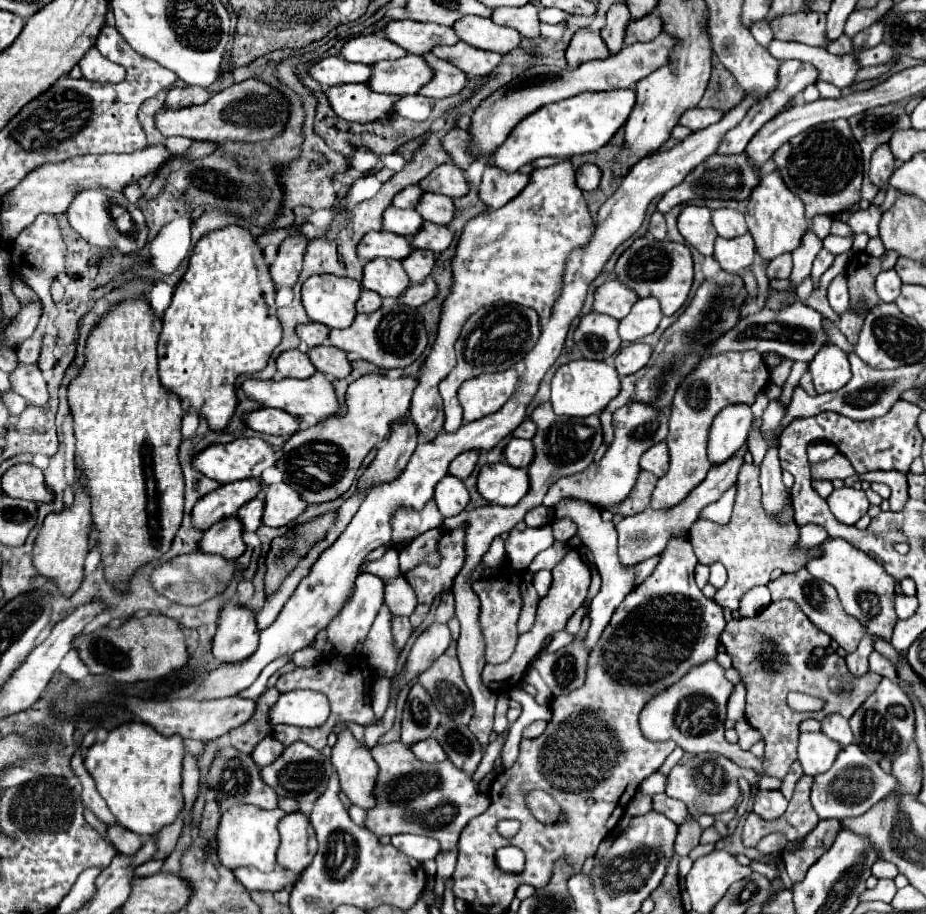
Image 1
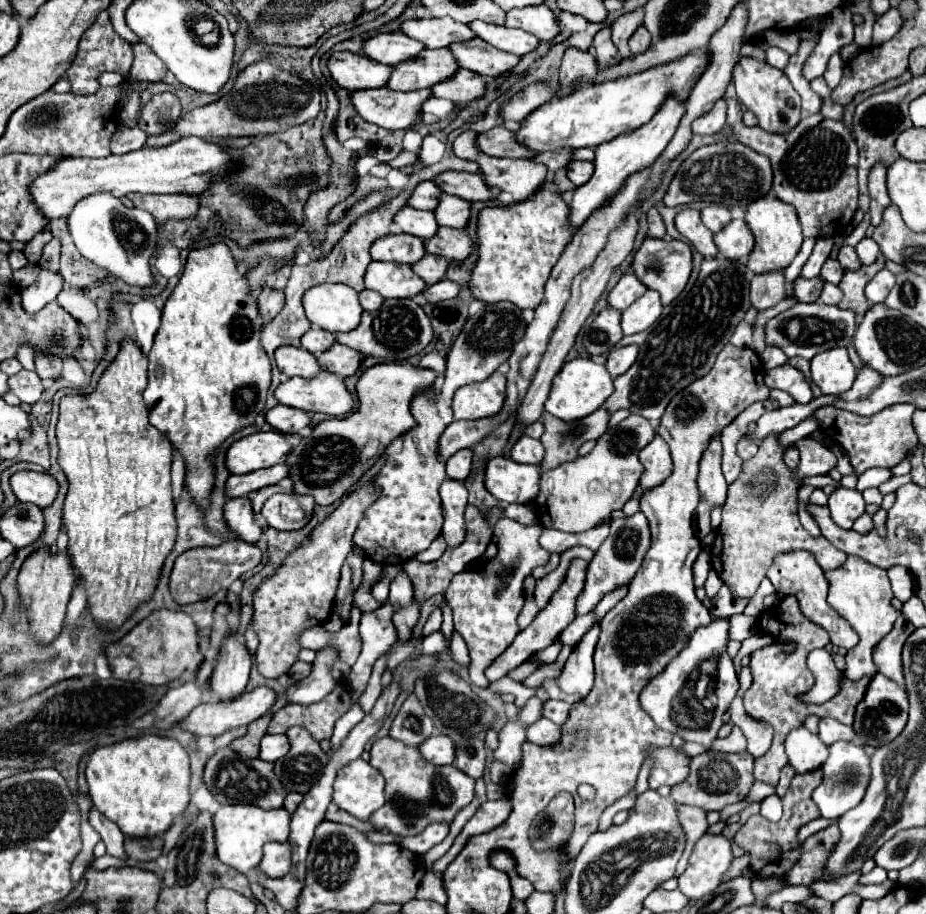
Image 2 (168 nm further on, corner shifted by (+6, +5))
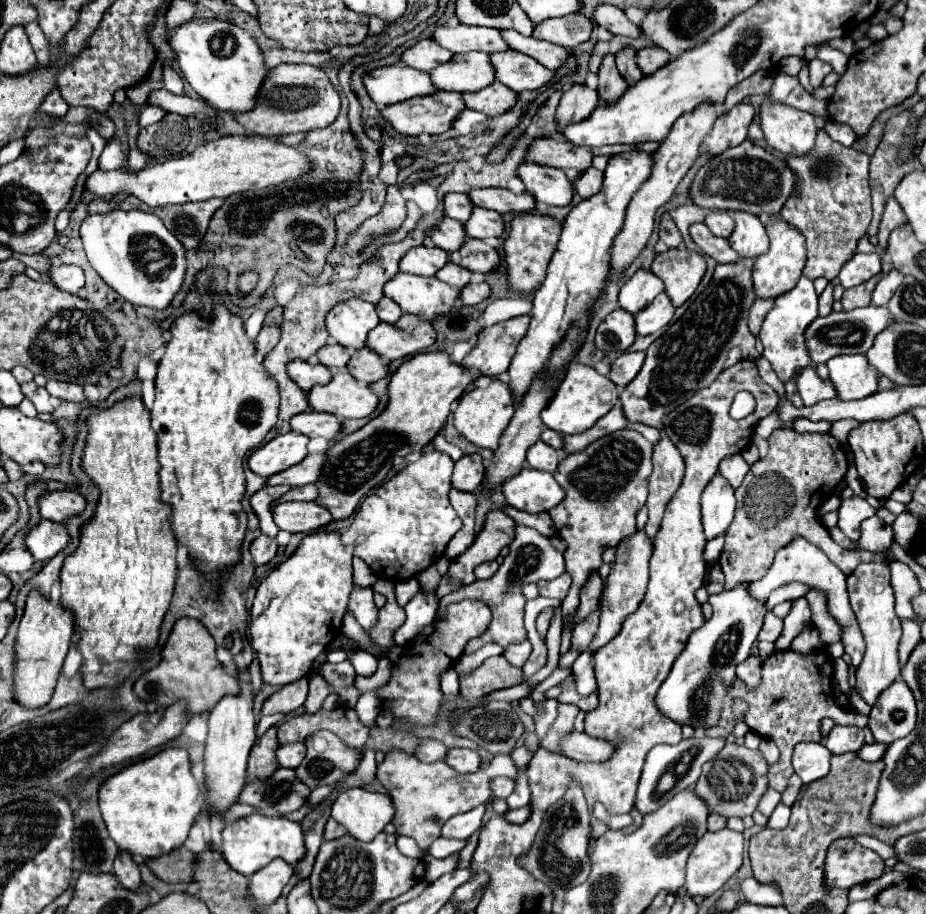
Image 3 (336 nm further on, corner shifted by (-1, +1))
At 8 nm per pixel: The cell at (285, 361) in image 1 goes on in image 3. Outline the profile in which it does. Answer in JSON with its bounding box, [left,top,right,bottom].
[288,360,332,390]

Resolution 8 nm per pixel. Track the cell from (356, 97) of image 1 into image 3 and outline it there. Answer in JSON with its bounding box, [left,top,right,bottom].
[384,92,466,136]

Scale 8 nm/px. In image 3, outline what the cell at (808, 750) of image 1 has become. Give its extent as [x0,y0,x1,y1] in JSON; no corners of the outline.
[792,742,832,784]

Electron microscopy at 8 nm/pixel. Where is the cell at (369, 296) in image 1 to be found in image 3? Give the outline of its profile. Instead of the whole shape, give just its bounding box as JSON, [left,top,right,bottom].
[376,298,402,324]

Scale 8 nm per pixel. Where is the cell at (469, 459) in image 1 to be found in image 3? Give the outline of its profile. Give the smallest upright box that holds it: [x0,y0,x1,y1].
[452,454,484,492]

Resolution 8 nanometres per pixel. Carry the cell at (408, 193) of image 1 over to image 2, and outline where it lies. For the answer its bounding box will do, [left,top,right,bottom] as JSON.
[407,182,441,210]

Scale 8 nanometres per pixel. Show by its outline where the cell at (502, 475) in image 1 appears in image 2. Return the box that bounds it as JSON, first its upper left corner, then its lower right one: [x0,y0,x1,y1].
[485,458,539,504]

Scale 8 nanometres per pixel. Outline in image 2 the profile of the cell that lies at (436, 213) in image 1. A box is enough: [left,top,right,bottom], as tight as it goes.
[433,194,469,228]

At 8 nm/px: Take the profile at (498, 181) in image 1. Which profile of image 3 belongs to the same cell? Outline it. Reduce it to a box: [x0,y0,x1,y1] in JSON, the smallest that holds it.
[518,164,574,206]

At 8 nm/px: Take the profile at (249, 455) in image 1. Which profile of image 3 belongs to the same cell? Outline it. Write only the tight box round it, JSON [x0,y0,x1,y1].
[248,432,310,476]

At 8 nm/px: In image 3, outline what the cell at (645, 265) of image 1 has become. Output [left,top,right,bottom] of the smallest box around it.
[652,248,706,306]

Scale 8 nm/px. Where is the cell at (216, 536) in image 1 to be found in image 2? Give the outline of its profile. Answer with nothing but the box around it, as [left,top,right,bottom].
[223,496,261,544]

